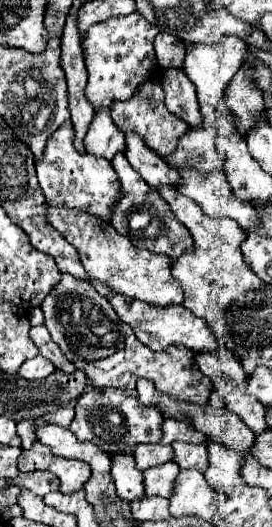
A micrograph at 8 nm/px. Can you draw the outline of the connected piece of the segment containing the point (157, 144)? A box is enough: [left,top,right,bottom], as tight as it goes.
[111,79,189,157]

